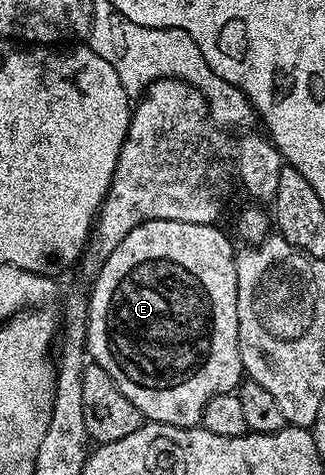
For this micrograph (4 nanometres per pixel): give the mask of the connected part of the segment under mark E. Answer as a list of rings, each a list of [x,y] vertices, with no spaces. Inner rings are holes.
[[[144,221],[106,259],[99,273],[95,274],[92,297],[88,302],[88,348],[87,356],[95,364],[101,365],[114,379],[118,391],[138,407],[138,411],[149,422],[157,421],[163,425],[173,425],[179,429],[199,426],[204,420],[204,408],[214,395],[233,392],[245,376],[244,364],[238,351],[238,275],[236,274],[237,250],[232,249],[232,241],[216,225],[198,223],[178,223],[177,221]]]

